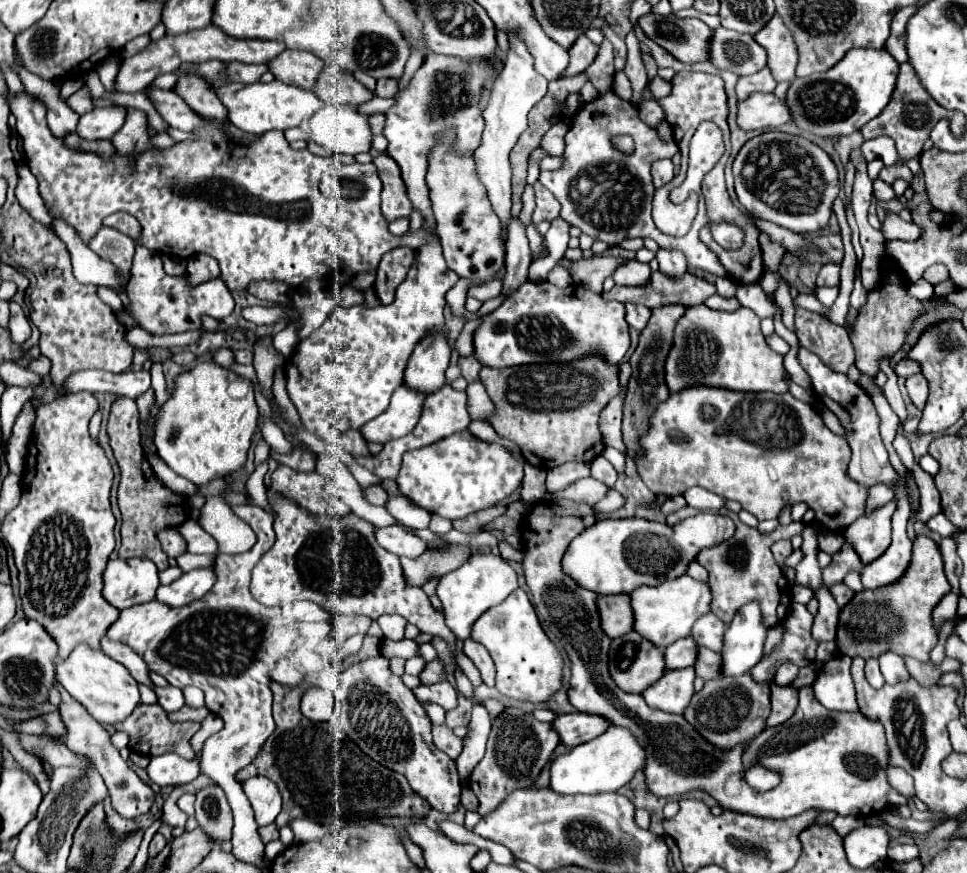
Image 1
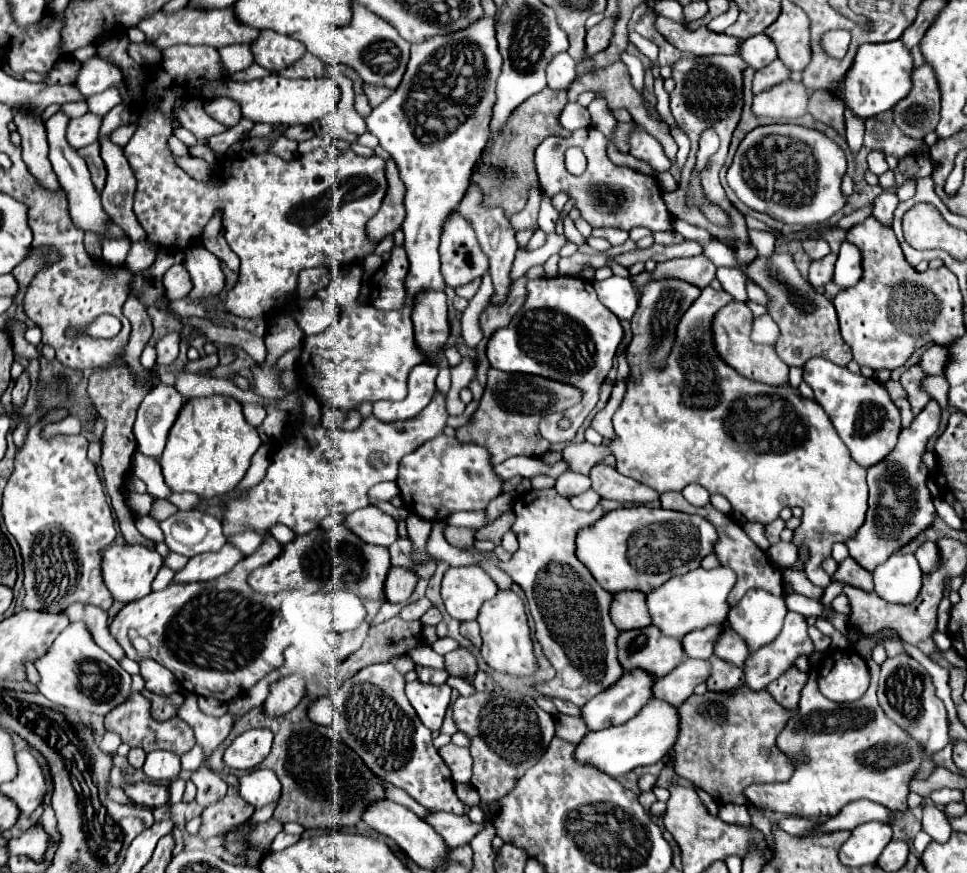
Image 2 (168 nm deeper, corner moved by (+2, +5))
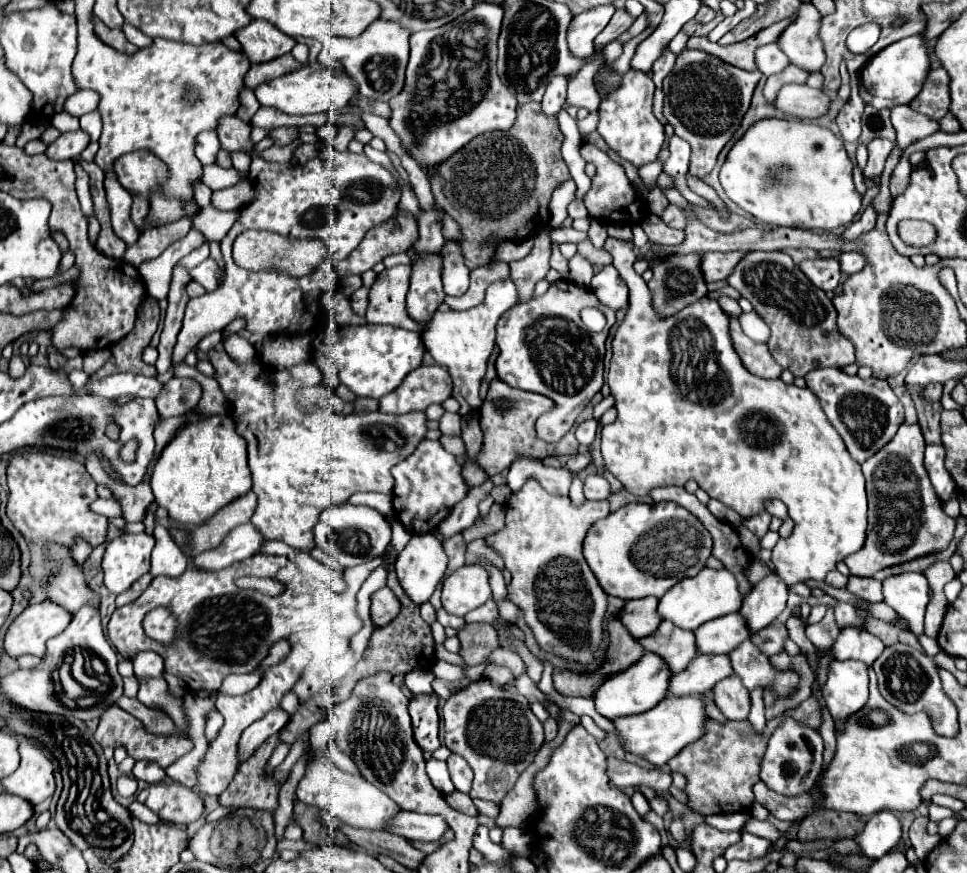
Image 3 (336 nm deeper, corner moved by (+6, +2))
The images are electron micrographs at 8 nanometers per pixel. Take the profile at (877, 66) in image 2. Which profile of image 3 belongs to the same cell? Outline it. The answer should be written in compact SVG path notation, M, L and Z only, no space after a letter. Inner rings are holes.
M913 35L885 47L883 51L877 53L877 57L869 59L867 67L863 69L861 81L863 101L877 109L893 109L897 105L909 105L917 97L917 93L921 93L925 77L929 75L929 65L931 65L929 51L921 35Z

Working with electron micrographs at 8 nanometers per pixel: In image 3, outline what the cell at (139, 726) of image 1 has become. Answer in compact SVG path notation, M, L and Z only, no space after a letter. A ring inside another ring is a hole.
M111 705L101 713L99 727L95 731L95 739L101 747L125 747L127 755L133 757L135 761L139 761L139 759L155 761L157 765L161 765L161 769L167 769L171 763L175 763L179 757L183 757L185 753L189 753L193 749L193 741L189 741L189 739L149 733L139 719L135 719L131 713L123 711L117 705Z

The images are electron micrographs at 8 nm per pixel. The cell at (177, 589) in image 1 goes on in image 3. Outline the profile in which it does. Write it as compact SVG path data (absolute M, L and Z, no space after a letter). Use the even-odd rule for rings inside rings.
M243 523L233 527L225 535L221 545L197 555L193 559L193 565L199 569L225 569L257 553L263 543L265 537L261 537L261 531L257 531L257 527L253 527L251 523Z

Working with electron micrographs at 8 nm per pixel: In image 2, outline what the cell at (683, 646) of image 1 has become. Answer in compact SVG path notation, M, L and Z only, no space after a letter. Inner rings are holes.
M713 624L701 630L693 630L681 638L681 646L687 658L709 658L713 654L713 642L721 632L721 624Z

